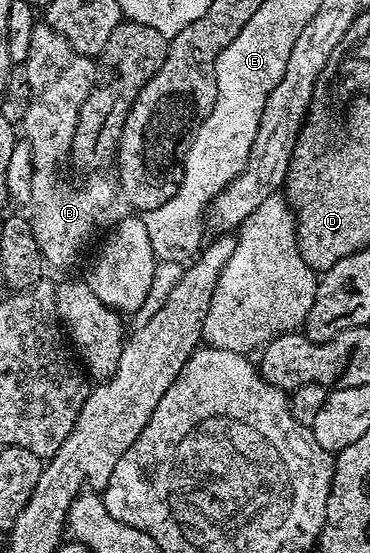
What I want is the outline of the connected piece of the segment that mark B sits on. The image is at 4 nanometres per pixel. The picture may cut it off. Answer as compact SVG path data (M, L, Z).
M35 24L32 47L24 62L30 84L30 102L20 129L26 132L23 133L24 139L32 151L32 224L36 243L40 243L42 260L47 266L72 264L85 251L86 245L93 246L103 230L115 220L114 200L119 200L120 190L113 176L94 175L91 181L83 185L73 185L62 174L62 168L68 165L80 107L100 81L94 64L95 58L77 53L72 43L68 43L68 39L64 39L64 35L60 35L52 26Z

